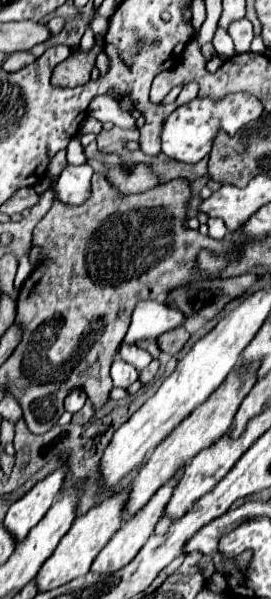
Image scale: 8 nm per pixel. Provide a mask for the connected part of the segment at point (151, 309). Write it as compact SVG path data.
M141 301L131 317L129 333L123 343L137 343L139 339L155 339L161 333L185 325L185 315L177 307L167 307L161 301Z

